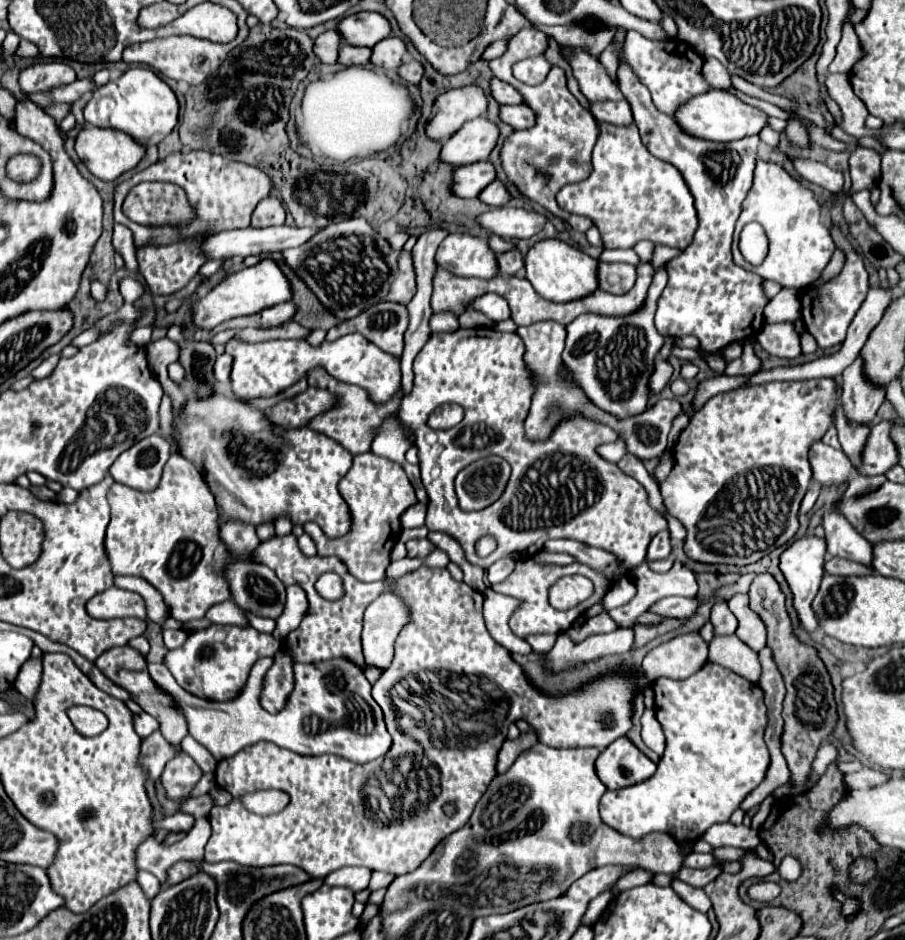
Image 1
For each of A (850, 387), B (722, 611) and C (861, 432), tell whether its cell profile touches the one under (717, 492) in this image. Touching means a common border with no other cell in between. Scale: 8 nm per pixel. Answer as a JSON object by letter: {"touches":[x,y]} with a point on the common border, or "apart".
{"A":{"touches":[838,397]},"B":"apart","C":{"touches":[833,415]}}

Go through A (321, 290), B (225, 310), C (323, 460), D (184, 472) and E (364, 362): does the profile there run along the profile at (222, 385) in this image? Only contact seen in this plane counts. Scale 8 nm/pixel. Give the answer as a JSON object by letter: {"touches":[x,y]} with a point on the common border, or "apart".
{"A":"apart","B":"apart","C":{"touches":[222,393]},"D":"apart","E":{"touches":[231,371]}}

